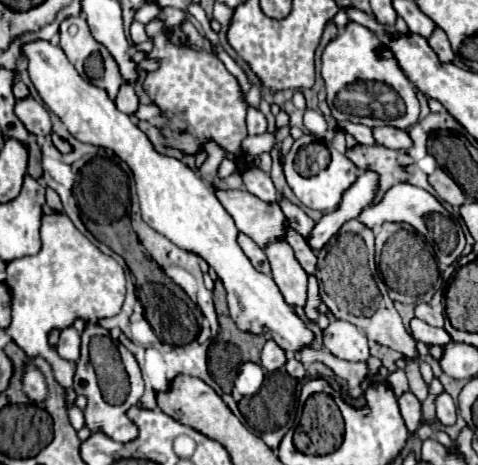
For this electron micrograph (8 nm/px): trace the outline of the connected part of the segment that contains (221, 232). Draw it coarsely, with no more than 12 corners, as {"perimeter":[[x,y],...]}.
{"perimeter":[[24,42],[38,96],[134,174],[144,222],[202,256],[244,332],[314,332],[236,242],[210,184],[158,154],[60,46]]}

